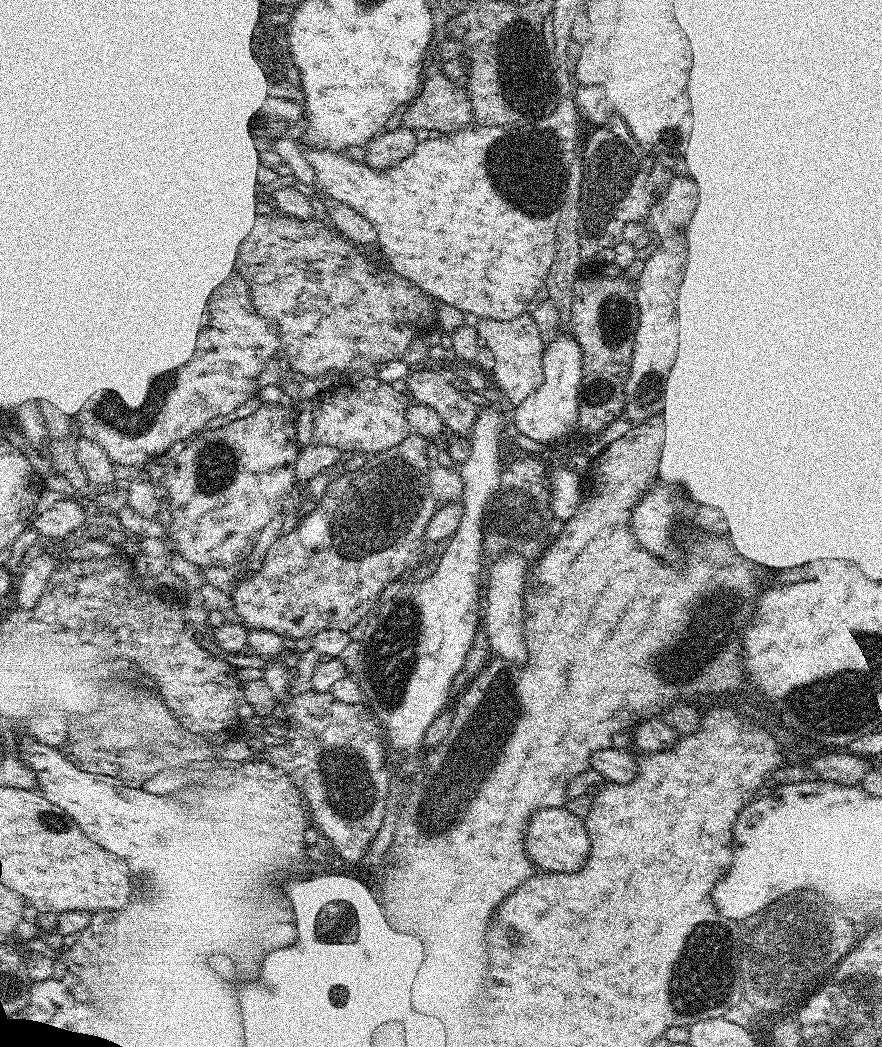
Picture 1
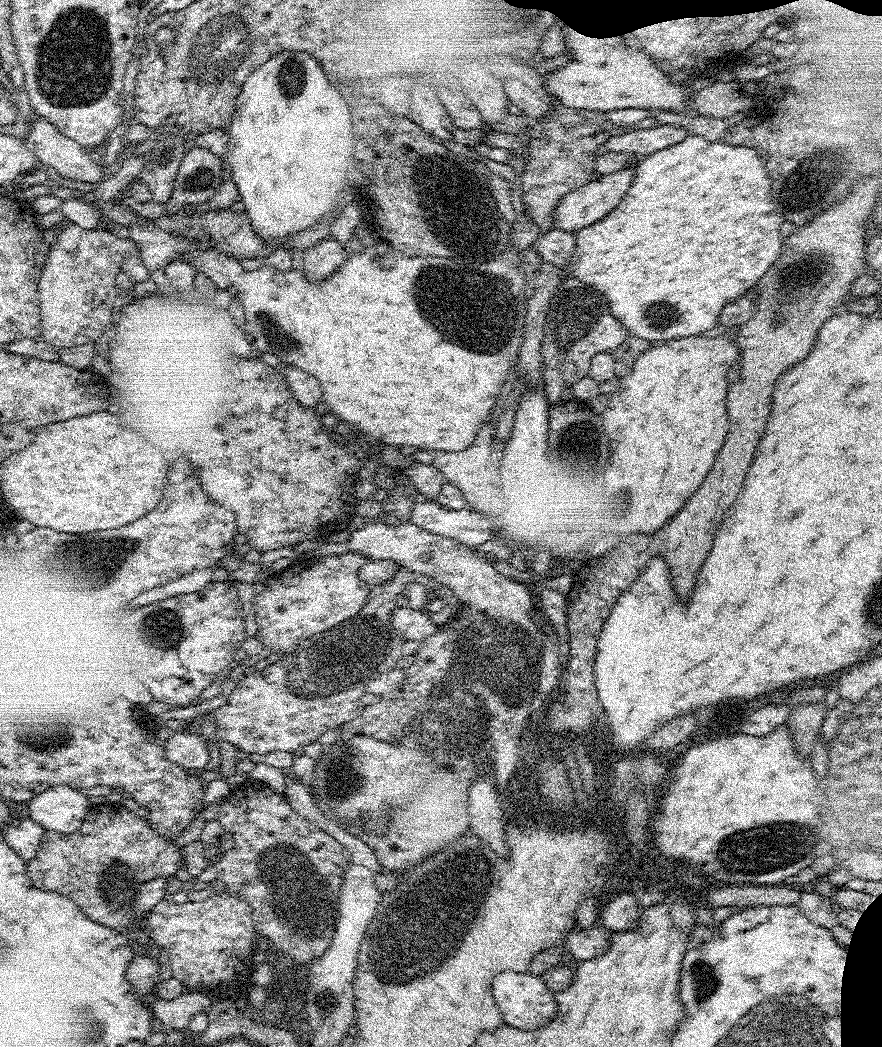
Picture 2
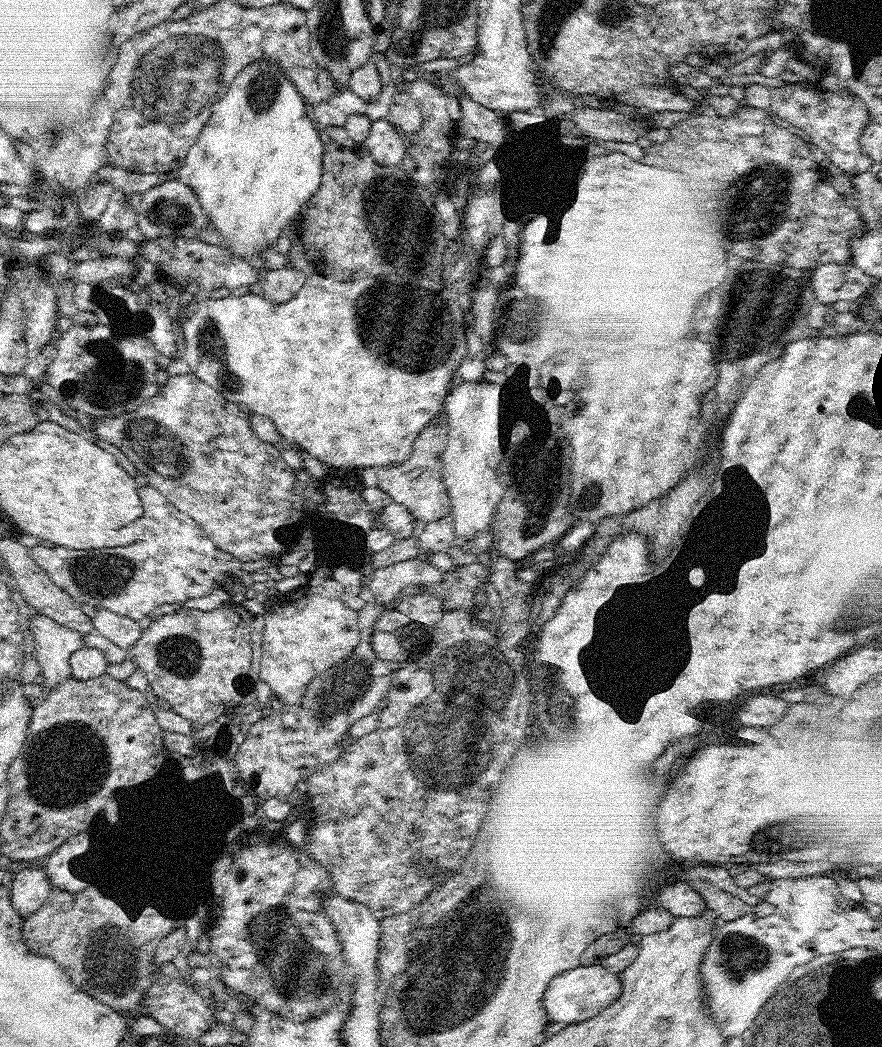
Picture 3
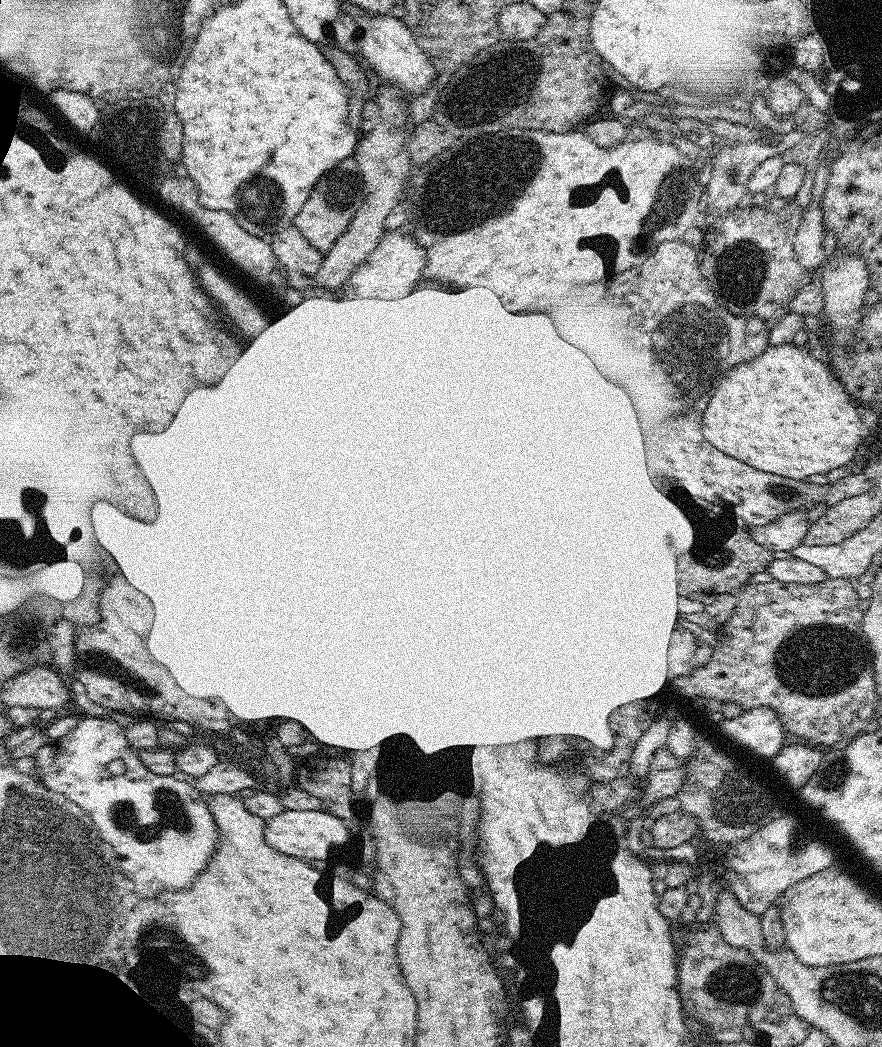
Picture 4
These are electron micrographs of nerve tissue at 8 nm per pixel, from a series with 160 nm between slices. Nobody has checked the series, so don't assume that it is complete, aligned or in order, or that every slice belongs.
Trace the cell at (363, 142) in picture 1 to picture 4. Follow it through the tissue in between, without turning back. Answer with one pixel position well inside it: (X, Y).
(656, 14)

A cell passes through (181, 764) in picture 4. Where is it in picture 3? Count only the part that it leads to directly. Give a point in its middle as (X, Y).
(682, 900)

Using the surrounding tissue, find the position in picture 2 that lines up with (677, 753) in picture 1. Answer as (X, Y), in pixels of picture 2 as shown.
(627, 917)

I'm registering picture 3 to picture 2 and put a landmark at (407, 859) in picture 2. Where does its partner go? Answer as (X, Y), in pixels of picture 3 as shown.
(420, 906)

